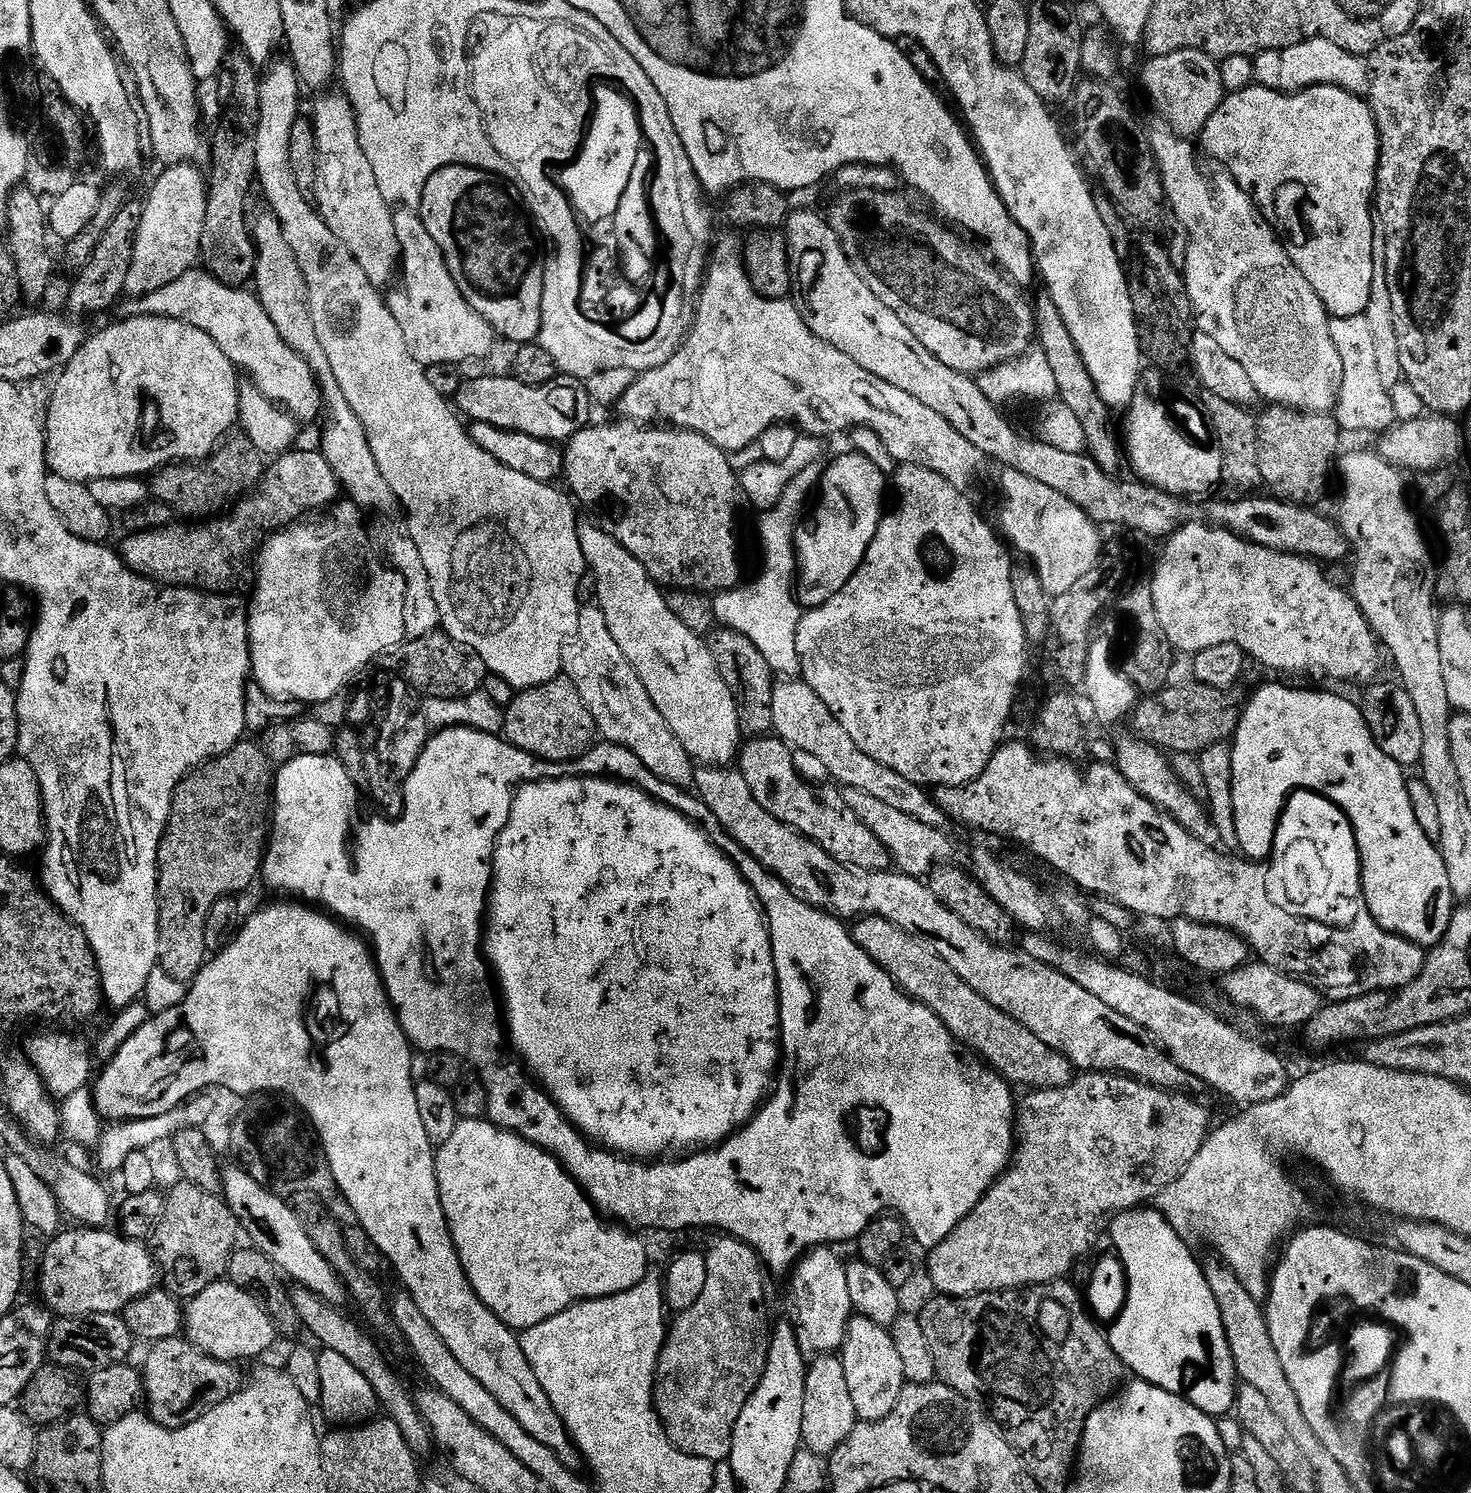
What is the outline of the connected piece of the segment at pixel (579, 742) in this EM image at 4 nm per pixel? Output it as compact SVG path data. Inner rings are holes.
M561 674L542 686L517 691L504 709L502 736L509 744L534 754L539 760L563 764L565 760L577 760L586 754L597 743L598 729L574 682Z

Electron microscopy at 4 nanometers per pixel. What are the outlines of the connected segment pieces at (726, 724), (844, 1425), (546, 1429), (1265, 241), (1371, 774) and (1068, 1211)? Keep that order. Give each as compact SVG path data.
M581 523L578 542L582 542L582 554L587 571L596 579L595 603L602 610L602 614L606 614L606 626L610 626L610 634L614 634L618 650L622 650L630 666L634 666L658 714L666 718L670 730L676 735L678 742L682 742L693 761L704 766L731 765L728 763L731 760L733 763L737 759L742 747L742 729L736 709L736 696L730 690L730 686L726 686L712 657L711 647L701 637L686 630L686 626L682 626L678 618L674 618L674 610L670 610L668 597L662 591L661 585L648 575L646 566L642 566L638 558L631 556L599 523Z
M820 1354L815 1359L808 1364L806 1390L802 1398L802 1444L816 1456L827 1458L834 1450L838 1450L838 1446L842 1446L842 1442L846 1442L846 1438L850 1438L858 1419L841 1357Z
M284 902L288 904L268 904L261 912L256 912L252 917L241 923L232 941L215 953L200 969L196 979L191 981L186 998L178 1006L174 1006L165 1012L157 1012L144 1023L110 1059L103 1065L104 1069L95 1077L91 1085L92 1103L96 1105L96 1111L108 1122L123 1122L125 1120L145 1120L155 1118L157 1114L166 1114L166 1110L174 1110L179 1104L204 1091L210 1086L226 1086L226 1090L234 1090L241 1098L256 1096L259 1092L281 1092L289 1096L297 1104L299 1111L310 1121L316 1129L316 1135L324 1149L328 1159L328 1168L332 1171L333 1178L340 1188L344 1201L351 1208L352 1213L358 1218L358 1222L366 1230L366 1234L378 1246L381 1257L392 1263L394 1271L400 1275L403 1291L409 1292L422 1314L438 1330L442 1342L450 1346L450 1354L462 1362L506 1410L518 1420L522 1430L530 1434L530 1438L538 1438L546 1450L552 1450L571 1472L579 1473L585 1467L584 1457L581 1456L576 1441L566 1430L562 1418L554 1410L546 1390L542 1390L542 1382L534 1374L530 1362L526 1362L526 1354L522 1350L517 1333L503 1324L485 1304L480 1301L478 1294L470 1286L468 1275L460 1261L458 1250L452 1241L452 1235L446 1222L446 1214L442 1210L440 1201L440 1187L436 1177L436 1154L430 1138L426 1138L426 1126L422 1126L422 1114L418 1111L418 1098L416 1097L417 1081L413 1079L411 1072L411 1058L414 1053L406 1033L402 1030L400 1021L396 1018L396 1009L388 1001L388 994L384 990L384 982L380 979L380 969L376 967L371 947L351 927L337 922L329 913L317 910L303 902Z
M1160 126L1156 133L1151 133L1150 141L1152 155L1155 157L1156 167L1159 168L1171 215L1172 212L1176 215L1177 222L1184 227L1184 232L1188 235L1188 249L1184 252L1182 271L1184 273L1184 285L1192 303L1195 327L1206 333L1210 338L1214 338L1214 342L1218 342L1218 346L1222 346L1222 350L1226 350L1226 354L1230 354L1230 358L1234 358L1234 362L1238 362L1238 366L1242 366L1242 370L1246 370L1246 374L1250 376L1250 382L1254 382L1257 397L1264 399L1265 396L1268 402L1273 405L1296 408L1299 412L1331 413L1335 409L1337 398L1340 397L1342 358L1338 358L1338 350L1334 350L1334 342L1330 338L1330 326L1328 325L1330 317L1324 308L1324 303L1318 298L1318 294L1314 294L1310 282L1306 282L1306 278L1302 278L1302 270L1298 270L1298 266L1294 266L1294 262L1290 262L1284 245L1281 244L1279 236L1276 235L1275 227L1266 219L1265 213L1263 216L1256 209L1255 202L1236 185L1239 183L1235 179L1227 178L1228 180L1219 184L1218 181L1211 180L1204 173L1204 168L1200 165L1199 158L1196 157L1196 148L1192 145L1195 143L1191 139L1181 138L1167 127Z
M1264 684L1252 697L1247 697L1240 714L1240 725L1236 727L1236 735L1231 741L1232 749L1232 793L1234 794L1234 822L1238 830L1239 851L1247 859L1257 862L1267 861L1268 855L1273 855L1272 843L1276 837L1276 826L1280 823L1280 813L1285 800L1297 790L1305 792L1319 792L1327 800L1339 806L1352 823L1352 829L1356 832L1356 841L1360 851L1360 866L1364 878L1364 897L1368 903L1368 909L1378 926L1385 928L1396 936L1406 938L1410 942L1419 944L1421 948L1428 950L1444 939L1446 930L1452 921L1454 911L1454 897L1450 890L1450 874L1446 874L1446 862L1442 862L1442 854L1439 847L1418 826L1418 818L1414 818L1414 806L1410 806L1410 794L1408 793L1408 780L1405 769L1401 768L1394 758L1382 754L1382 750L1376 744L1376 739L1370 734L1370 726L1366 726L1361 705L1344 696L1335 696L1332 692L1303 692L1300 688L1287 688L1284 684Z
M1086 1072L1077 1075L1071 1084L1064 1088L1041 1088L1027 1093L1025 1100L1019 1101L1016 1110L1018 1135L1012 1162L1007 1172L993 1184L992 1188L980 1199L978 1206L938 1246L927 1253L928 1276L932 1279L935 1291L941 1296L977 1296L979 1292L1002 1292L1013 1288L1030 1288L1034 1284L1052 1284L1063 1280L1068 1271L1076 1264L1076 1259L1092 1244L1092 1239L1100 1232L1100 1227L1107 1225L1110 1218L1121 1212L1130 1212L1149 1202L1166 1186L1170 1186L1186 1170L1190 1162L1194 1162L1194 1154L1206 1142L1210 1131L1208 1112L1193 1097L1166 1088L1156 1088L1153 1084L1143 1084L1141 1080L1111 1072Z

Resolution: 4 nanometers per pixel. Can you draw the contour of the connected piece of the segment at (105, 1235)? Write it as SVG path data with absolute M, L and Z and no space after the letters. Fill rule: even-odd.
M72 1226L69 1232L61 1231L47 1241L48 1249L45 1250L44 1261L40 1264L40 1292L44 1295L43 1303L57 1317L107 1312L120 1314L130 1302L134 1302L157 1287L158 1269L149 1245L138 1240L127 1240L119 1231L108 1231L104 1228Z

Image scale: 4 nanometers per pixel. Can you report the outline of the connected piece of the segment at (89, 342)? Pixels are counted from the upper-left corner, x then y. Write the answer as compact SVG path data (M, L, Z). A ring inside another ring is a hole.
M130 316L120 318L117 324L112 324L109 328L94 333L93 336L91 333L78 350L78 354L74 354L74 358L70 358L70 362L55 377L56 385L53 386L52 397L48 400L48 417L43 417L42 427L44 430L44 461L48 463L49 473L79 484L88 484L102 478L126 478L127 476L144 478L165 467L169 462L199 462L209 459L221 447L225 439L224 432L231 433L233 431L231 428L235 429L238 424L241 387L239 382L236 382L236 376L238 377L236 365L230 362L230 358L226 358L226 354L222 354L218 342L214 342L210 334L181 320L157 316ZM144 392L150 399L157 400L161 404L160 412L164 415L165 426L168 427L168 445L165 448L147 448L146 445L140 444L140 415L144 412L144 404L140 399L143 398Z

